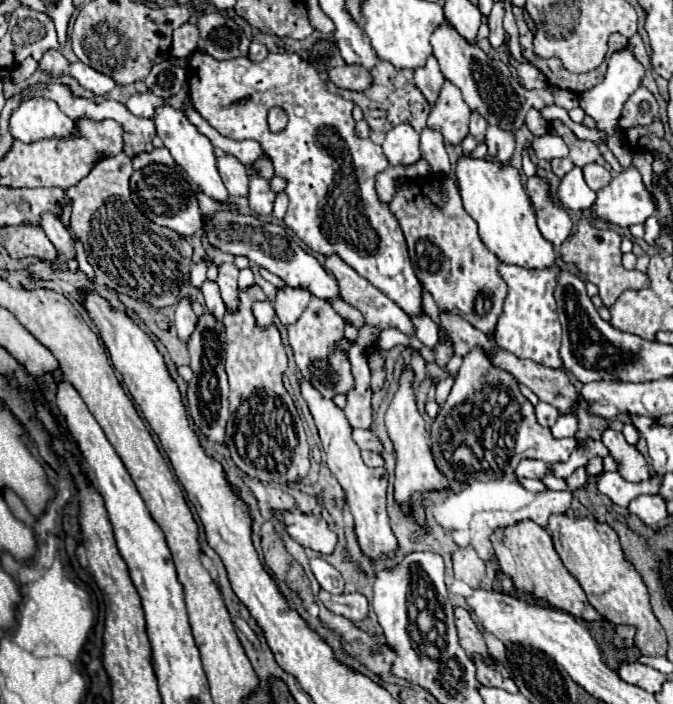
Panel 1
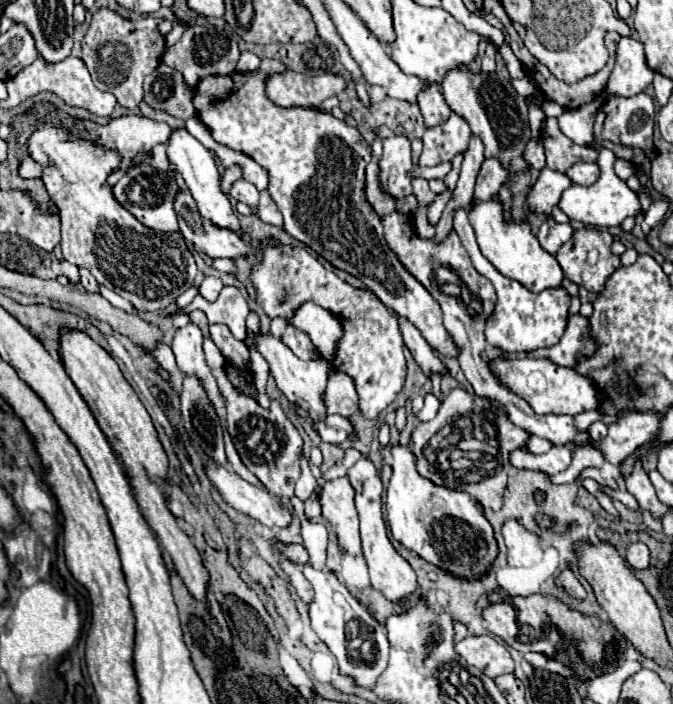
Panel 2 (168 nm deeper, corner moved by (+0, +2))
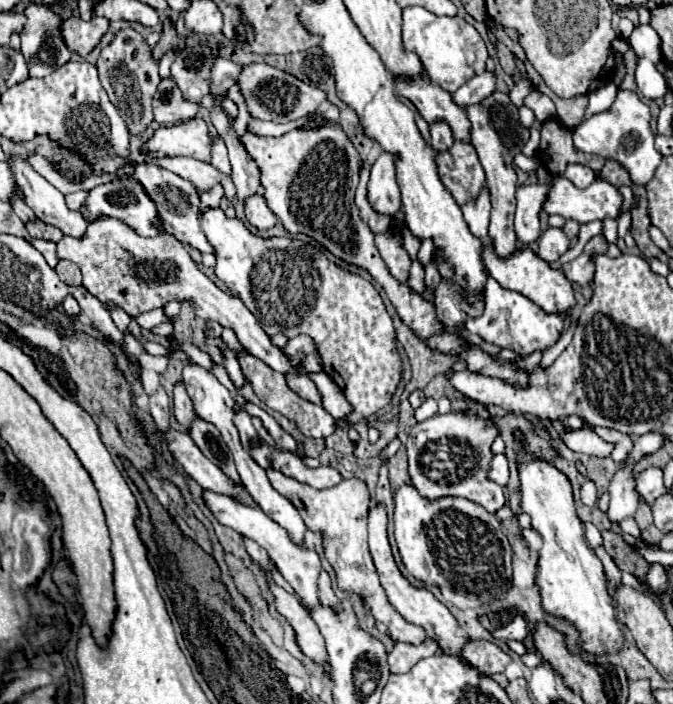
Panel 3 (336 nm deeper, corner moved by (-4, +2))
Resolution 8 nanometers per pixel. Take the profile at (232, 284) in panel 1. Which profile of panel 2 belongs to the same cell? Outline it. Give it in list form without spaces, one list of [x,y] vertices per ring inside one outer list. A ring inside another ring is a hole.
[[[234,285],[222,287],[218,299],[213,303],[206,301],[198,294],[182,311],[190,313],[196,309],[202,310],[206,314],[210,325],[225,324],[236,339],[240,339],[240,341],[246,339],[246,317],[250,313],[250,307],[248,307],[246,295],[238,287],[234,287]]]

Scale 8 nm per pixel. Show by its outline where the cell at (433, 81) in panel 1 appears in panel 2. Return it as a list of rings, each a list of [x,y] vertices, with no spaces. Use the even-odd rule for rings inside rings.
[[[428,83],[426,91],[418,93],[418,105],[424,115],[426,127],[440,125],[450,115],[450,107],[446,107],[446,99],[442,99],[442,85],[440,83]]]

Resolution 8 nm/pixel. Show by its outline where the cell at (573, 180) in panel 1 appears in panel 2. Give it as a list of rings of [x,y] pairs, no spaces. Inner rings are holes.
[[[544,167],[540,171],[536,185],[528,193],[528,207],[538,211],[538,213],[550,215],[552,207],[562,197],[562,191],[566,191],[566,187],[572,187],[572,185],[574,183],[570,183],[570,177],[566,173],[550,171],[548,167]]]

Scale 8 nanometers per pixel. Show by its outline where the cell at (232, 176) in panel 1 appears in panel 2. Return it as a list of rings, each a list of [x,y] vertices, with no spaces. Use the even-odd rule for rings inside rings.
[[[238,179],[236,183],[232,183],[228,195],[234,197],[236,201],[248,203],[250,207],[258,207],[258,189],[252,183],[248,183],[246,179]]]

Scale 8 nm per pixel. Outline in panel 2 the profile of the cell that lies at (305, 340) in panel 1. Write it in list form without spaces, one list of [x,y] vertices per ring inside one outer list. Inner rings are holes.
[[[288,327],[284,331],[282,343],[286,343],[292,349],[292,353],[296,357],[300,357],[300,359],[320,359],[320,353],[314,347],[310,335],[304,333],[304,331],[300,331],[300,329],[296,329],[296,327]]]

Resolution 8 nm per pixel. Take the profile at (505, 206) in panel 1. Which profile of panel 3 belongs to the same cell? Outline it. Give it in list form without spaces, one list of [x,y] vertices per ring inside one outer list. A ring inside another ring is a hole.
[[[486,245],[484,247],[484,265],[486,265],[488,273],[500,283],[500,287],[516,291],[516,293],[528,297],[532,303],[542,307],[546,313],[568,315],[570,309],[576,305],[572,283],[564,277],[564,273],[560,273],[558,269],[552,269],[546,261],[542,261],[530,249],[514,253],[510,259],[498,259],[496,253],[494,253],[494,247]]]

